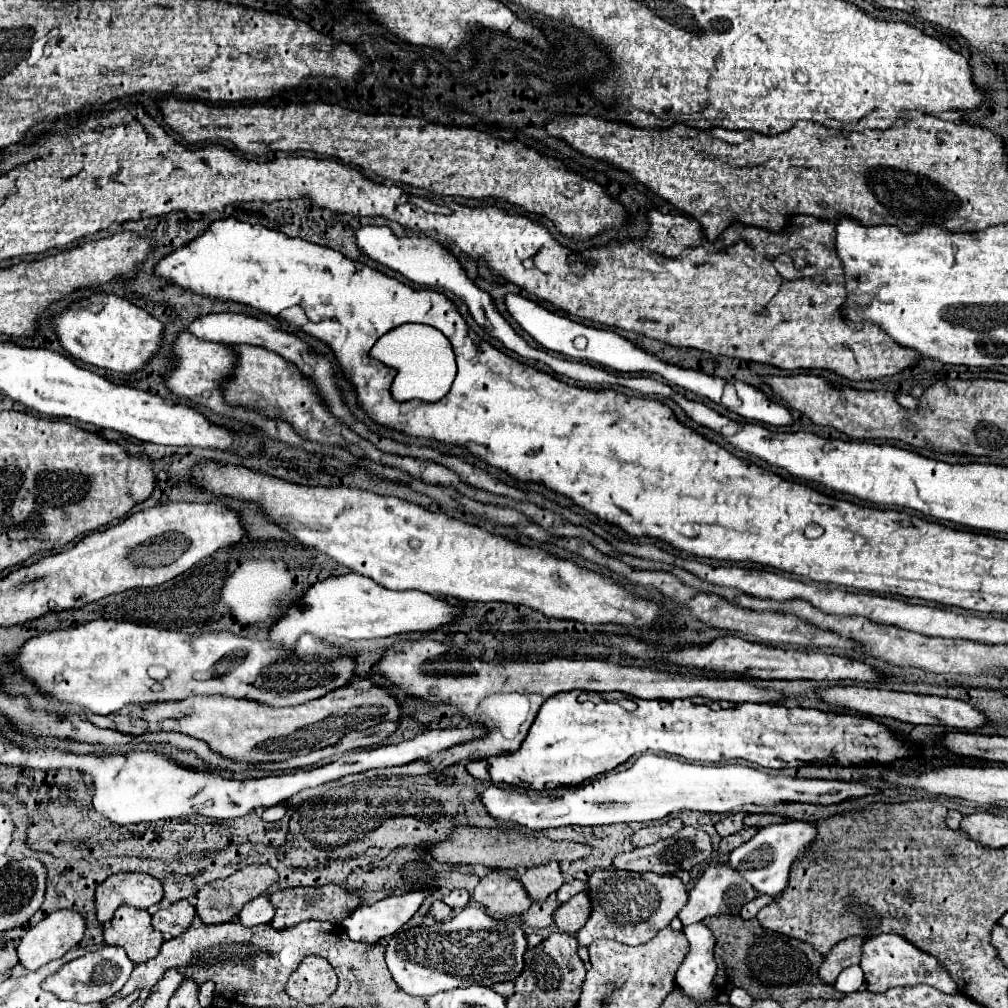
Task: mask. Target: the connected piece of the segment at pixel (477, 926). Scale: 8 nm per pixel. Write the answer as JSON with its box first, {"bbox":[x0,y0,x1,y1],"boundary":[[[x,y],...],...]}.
{"bbox":[387,906,527,996],"boundary":[[[467,906],[457,916],[431,926],[423,924],[395,934],[387,946],[387,966],[397,982],[411,996],[433,996],[437,992],[465,986],[493,986],[515,980],[523,972],[527,938],[513,920],[495,920],[483,908]]]}

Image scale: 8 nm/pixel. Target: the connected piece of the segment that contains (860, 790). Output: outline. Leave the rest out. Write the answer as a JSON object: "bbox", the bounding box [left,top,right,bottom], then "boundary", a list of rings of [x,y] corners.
{"bbox":[481,754,879,830],"boundary":[[[643,754],[631,768],[623,772],[609,772],[587,780],[581,788],[565,792],[561,796],[549,794],[525,794],[519,790],[505,790],[489,786],[481,798],[493,818],[503,822],[517,822],[529,830],[545,830],[555,826],[597,826],[615,822],[647,822],[661,820],[677,810],[701,810],[701,812],[729,812],[737,806],[759,804],[775,806],[781,802],[805,802],[817,806],[841,804],[845,800],[879,794],[863,782],[823,780],[823,778],[797,778],[797,776],[773,776],[751,766],[703,766],[673,760],[669,756]]]}

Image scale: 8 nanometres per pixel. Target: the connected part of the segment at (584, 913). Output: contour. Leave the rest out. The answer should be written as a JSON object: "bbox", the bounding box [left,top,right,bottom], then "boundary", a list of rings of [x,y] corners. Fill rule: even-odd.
{"bbox":[555,890,591,934],"boundary":[[[585,890],[585,892],[577,894],[575,898],[571,898],[569,902],[565,902],[565,904],[561,904],[557,908],[557,912],[555,912],[555,924],[563,932],[575,934],[589,920],[589,910],[591,910],[591,902],[589,902],[589,894]]]}

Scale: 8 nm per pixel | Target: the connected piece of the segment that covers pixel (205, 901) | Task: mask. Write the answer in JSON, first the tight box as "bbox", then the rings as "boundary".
{"bbox":[195,864,279,924],"boundary":[[[255,864],[255,866],[243,866],[241,870],[237,870],[229,878],[209,882],[209,884],[205,884],[195,894],[195,910],[197,910],[197,916],[205,924],[223,924],[223,922],[229,922],[229,920],[233,920],[241,912],[241,908],[243,908],[245,902],[249,902],[249,900],[265,894],[267,888],[277,882],[277,878],[279,876],[277,876],[277,872],[271,866]]]}

